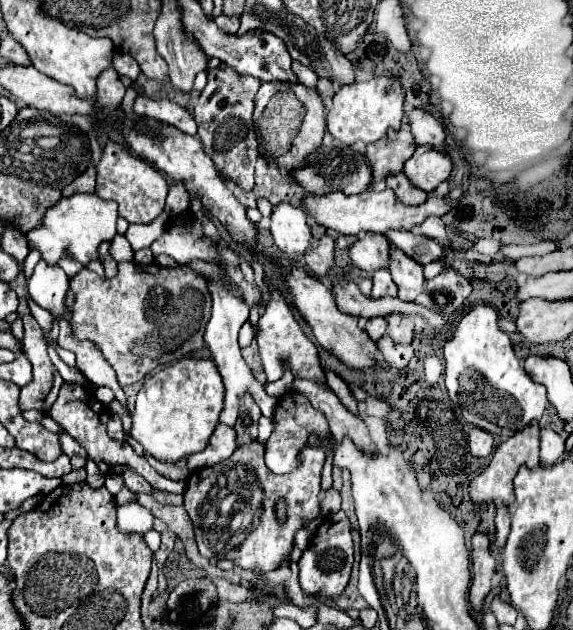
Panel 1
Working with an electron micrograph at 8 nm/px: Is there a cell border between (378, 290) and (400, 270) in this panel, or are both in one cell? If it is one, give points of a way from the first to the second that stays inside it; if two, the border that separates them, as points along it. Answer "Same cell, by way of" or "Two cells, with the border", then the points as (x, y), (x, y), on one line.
Two cells, with the border (388, 269), (389, 273), (391, 273), (391, 277), (393, 278), (394, 284), (398, 287), (398, 297)

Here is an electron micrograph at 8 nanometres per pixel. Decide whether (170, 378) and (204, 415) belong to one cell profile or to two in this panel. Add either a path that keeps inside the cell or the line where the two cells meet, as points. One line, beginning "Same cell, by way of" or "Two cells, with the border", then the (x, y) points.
Same cell, by way of (177, 396)

